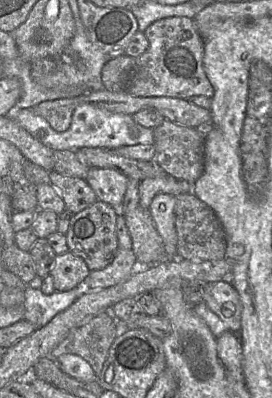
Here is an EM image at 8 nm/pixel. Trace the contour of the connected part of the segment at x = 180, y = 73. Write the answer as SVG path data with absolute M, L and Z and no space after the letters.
M172 16L159 19L144 31L149 47L134 59L126 91L135 97L175 97L188 99L192 96L211 98L214 89L203 68L204 42L193 19Z

